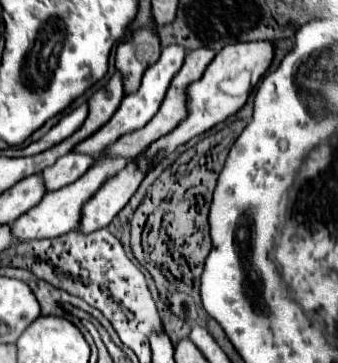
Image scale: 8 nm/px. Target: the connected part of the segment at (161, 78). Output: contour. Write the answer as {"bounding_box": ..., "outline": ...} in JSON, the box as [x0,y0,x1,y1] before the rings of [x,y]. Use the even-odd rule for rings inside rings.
{"bounding_box":[73,46,185,156],"outline":[[[167,46],[167,48],[163,48],[161,58],[145,70],[143,82],[141,82],[139,90],[137,90],[135,94],[131,94],[131,96],[125,96],[123,102],[121,102],[121,106],[119,106],[117,112],[113,114],[113,118],[111,118],[107,124],[103,124],[95,134],[91,134],[91,138],[85,138],[83,142],[79,142],[73,150],[79,152],[79,154],[99,156],[107,146],[111,146],[111,144],[113,144],[117,138],[121,138],[123,134],[129,134],[129,132],[133,132],[133,130],[143,128],[143,126],[155,116],[155,112],[159,110],[159,106],[161,106],[161,102],[163,102],[163,98],[165,98],[165,92],[167,92],[173,76],[175,76],[175,74],[179,72],[179,68],[183,66],[183,58],[185,58],[185,50],[183,50],[181,46]]]}

